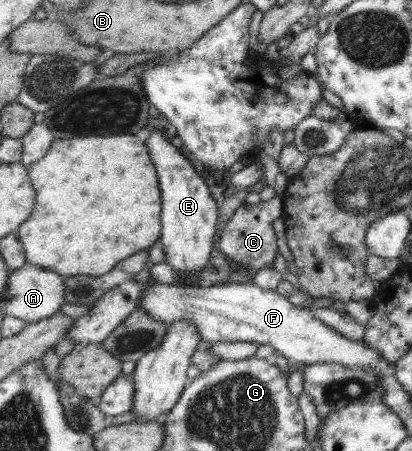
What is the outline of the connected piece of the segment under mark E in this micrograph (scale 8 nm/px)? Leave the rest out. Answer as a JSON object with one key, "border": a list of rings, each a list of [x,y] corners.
{"border":[[[152,132],[150,154],[154,156],[154,164],[158,164],[158,176],[162,184],[163,211],[161,214],[161,242],[166,263],[176,269],[184,277],[192,277],[208,267],[214,250],[214,236],[218,229],[221,214],[218,204],[212,198],[212,192],[206,180],[196,172],[192,162],[162,134]]]}

